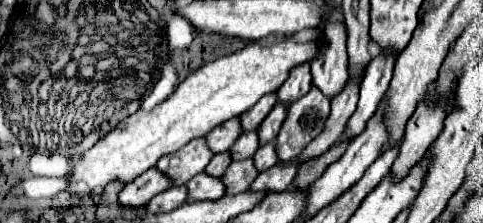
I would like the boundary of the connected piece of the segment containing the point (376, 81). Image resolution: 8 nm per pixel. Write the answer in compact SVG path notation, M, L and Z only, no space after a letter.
M373 58L369 64L369 70L365 72L365 78L361 82L361 98L357 104L357 110L347 122L343 140L355 140L367 126L367 122L375 116L377 106L381 104L385 90L389 88L389 78L393 76L395 62L381 62L381 58Z

